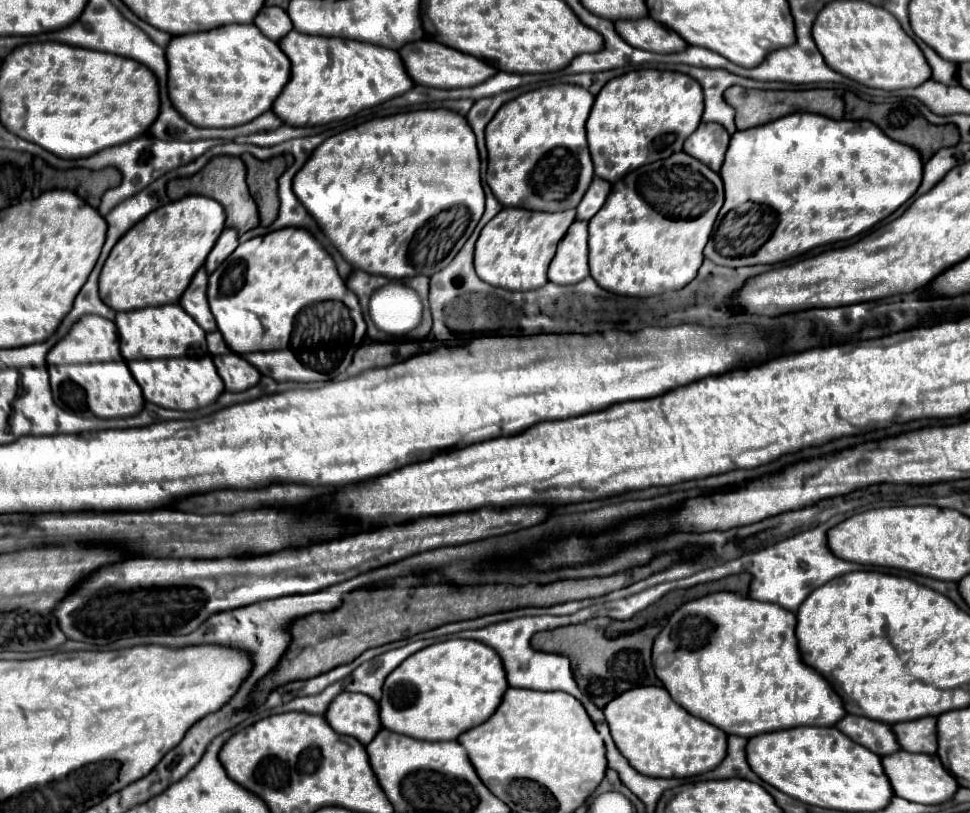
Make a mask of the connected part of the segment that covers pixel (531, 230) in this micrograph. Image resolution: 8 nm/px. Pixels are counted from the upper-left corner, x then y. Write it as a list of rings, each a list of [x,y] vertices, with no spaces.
[[[501,209],[483,227],[475,243],[475,271],[479,279],[511,291],[539,289],[547,283],[547,267],[555,255],[557,243],[563,239],[575,217],[575,209],[554,213]]]

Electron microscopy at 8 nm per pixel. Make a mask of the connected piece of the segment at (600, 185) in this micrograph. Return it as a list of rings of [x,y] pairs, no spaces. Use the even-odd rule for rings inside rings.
[[[593,177],[589,189],[585,191],[585,197],[577,205],[577,219],[589,221],[603,207],[609,191],[611,191],[611,183],[609,181],[601,179],[601,177]]]

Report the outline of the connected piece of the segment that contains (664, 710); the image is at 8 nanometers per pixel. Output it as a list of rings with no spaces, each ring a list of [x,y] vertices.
[[[635,687],[603,707],[611,737],[621,755],[641,775],[693,777],[715,769],[727,753],[727,735],[681,709],[663,687]]]

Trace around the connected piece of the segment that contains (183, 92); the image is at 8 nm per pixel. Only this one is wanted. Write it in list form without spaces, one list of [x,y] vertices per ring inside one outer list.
[[[223,25],[201,33],[171,37],[165,47],[165,59],[169,65],[169,99],[173,107],[195,127],[237,127],[253,121],[257,115],[271,109],[291,73],[287,55],[283,55],[279,45],[265,39],[265,35],[261,35],[261,31],[253,25]]]

